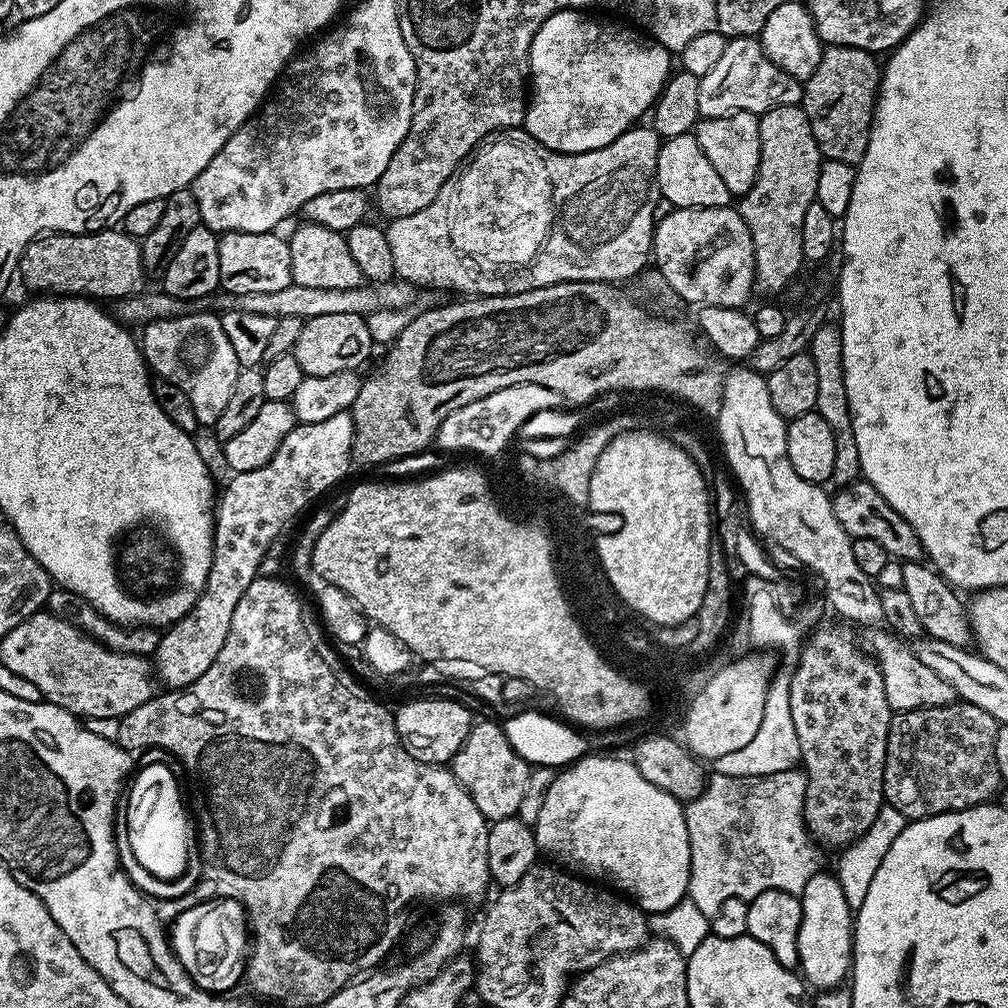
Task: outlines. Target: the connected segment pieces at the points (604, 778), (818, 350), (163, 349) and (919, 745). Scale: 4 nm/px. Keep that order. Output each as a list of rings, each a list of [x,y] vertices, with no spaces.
[[[587,754],[567,766],[566,770],[560,770],[553,775],[550,782],[550,790],[546,790],[546,798],[541,812],[538,814],[534,825],[536,834],[536,846],[541,853],[552,852],[552,856],[557,865],[566,866],[572,870],[580,870],[576,868],[584,868],[583,875],[588,878],[600,878],[596,876],[608,876],[607,883],[612,886],[616,884],[624,884],[623,891],[631,896],[633,901],[638,902],[639,907],[644,910],[670,910],[670,906],[678,906],[680,900],[685,899],[688,895],[688,883],[690,882],[690,868],[688,867],[688,859],[690,858],[690,838],[688,837],[688,827],[686,826],[686,818],[682,811],[681,801],[676,800],[670,794],[666,794],[666,790],[658,790],[654,786],[654,782],[646,782],[646,778],[642,778],[642,774],[636,768],[635,763],[628,762],[623,764],[620,760],[615,760],[612,756],[594,756]]]
[[[825,322],[814,334],[808,347],[808,356],[814,358],[814,366],[818,369],[818,402],[814,411],[830,426],[834,434],[834,470],[831,483],[836,486],[851,484],[861,479],[860,459],[858,458],[858,441],[854,438],[854,422],[850,414],[850,402],[846,398],[846,378],[842,362],[842,334],[839,323]]]
[[[212,310],[187,312],[185,316],[143,325],[142,332],[144,337],[141,335],[138,343],[149,369],[159,379],[174,382],[178,390],[184,391],[194,406],[194,414],[198,414],[201,426],[218,422],[241,372],[234,346],[230,346],[230,338],[226,338],[226,330],[222,330],[220,316]]]
[[[961,700],[946,706],[895,713],[887,734],[886,762],[883,766],[885,803],[898,810],[908,822],[989,803],[1002,786],[996,752],[999,725],[999,721],[986,710]]]

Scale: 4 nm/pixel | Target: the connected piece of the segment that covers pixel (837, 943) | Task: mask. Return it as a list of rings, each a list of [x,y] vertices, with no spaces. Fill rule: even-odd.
[[[827,870],[812,875],[799,898],[802,906],[802,922],[798,930],[799,971],[813,989],[841,987],[849,979],[852,966],[854,910],[846,902],[846,894],[842,894],[836,875]]]

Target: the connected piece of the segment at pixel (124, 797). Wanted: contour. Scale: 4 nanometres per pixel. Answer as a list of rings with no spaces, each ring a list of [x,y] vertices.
[[[148,764],[138,772],[121,791],[116,805],[114,831],[120,867],[145,896],[176,900],[202,880],[202,853],[194,846],[194,828],[189,813],[184,813],[175,774],[164,764]]]

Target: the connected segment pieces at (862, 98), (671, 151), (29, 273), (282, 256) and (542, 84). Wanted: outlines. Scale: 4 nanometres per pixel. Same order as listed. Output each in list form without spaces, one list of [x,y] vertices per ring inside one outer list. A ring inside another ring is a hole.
[[[834,44],[825,47],[818,70],[803,81],[802,107],[824,160],[856,166],[866,154],[872,129],[872,111],[876,108],[880,90],[882,68],[879,63],[876,65],[876,60],[877,57],[866,50]]]
[[[692,132],[669,136],[661,143],[656,186],[659,195],[669,199],[674,208],[726,208],[734,200],[722,183],[722,177],[715,172],[710,158],[702,154],[702,146],[698,146]]]
[[[123,230],[83,232],[81,236],[45,234],[33,240],[24,251],[18,276],[24,279],[32,294],[87,296],[101,301],[117,301],[145,291],[146,273],[140,246],[141,241],[137,237]]]
[[[225,232],[219,237],[218,274],[220,288],[225,293],[270,294],[272,290],[282,290],[292,282],[290,266],[290,246],[287,239],[276,232],[250,234],[249,232]]]
[[[580,10],[550,14],[530,46],[530,99],[522,127],[555,152],[589,152],[614,142],[655,105],[674,71],[673,53],[657,40],[592,16]]]

